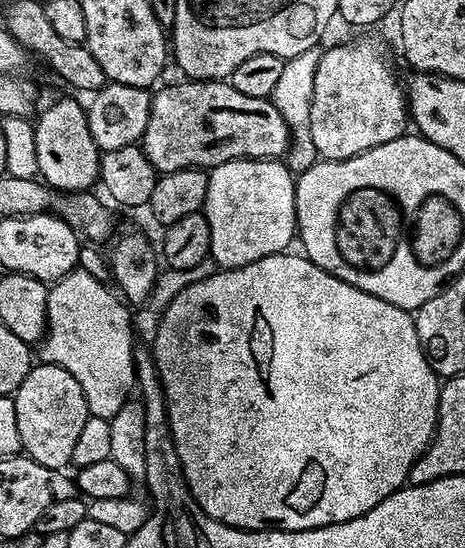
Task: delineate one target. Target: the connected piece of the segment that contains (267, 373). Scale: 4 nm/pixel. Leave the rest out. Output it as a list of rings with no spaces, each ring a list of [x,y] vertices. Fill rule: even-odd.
[[[287,251],[277,252],[274,256],[267,256],[261,260],[250,262],[241,268],[226,268],[213,271],[213,276],[204,276],[201,280],[196,280],[193,284],[188,284],[168,305],[164,308],[164,313],[160,316],[160,325],[156,328],[156,341],[150,344],[152,356],[156,359],[160,381],[164,387],[164,397],[168,403],[168,425],[174,438],[174,446],[178,458],[182,462],[184,477],[188,483],[188,489],[192,492],[192,497],[198,502],[200,509],[210,518],[222,522],[231,528],[247,528],[249,530],[275,530],[277,532],[305,532],[311,528],[325,528],[331,524],[341,524],[350,522],[378,506],[390,494],[394,494],[408,484],[408,475],[414,466],[414,462],[428,449],[428,443],[432,441],[432,435],[436,432],[436,419],[438,418],[438,398],[440,397],[441,381],[438,379],[436,371],[429,366],[428,359],[424,356],[422,346],[416,337],[416,322],[413,313],[407,308],[390,306],[390,302],[382,302],[382,298],[374,298],[374,294],[366,294],[314,266],[308,257],[303,254],[288,256]]]

